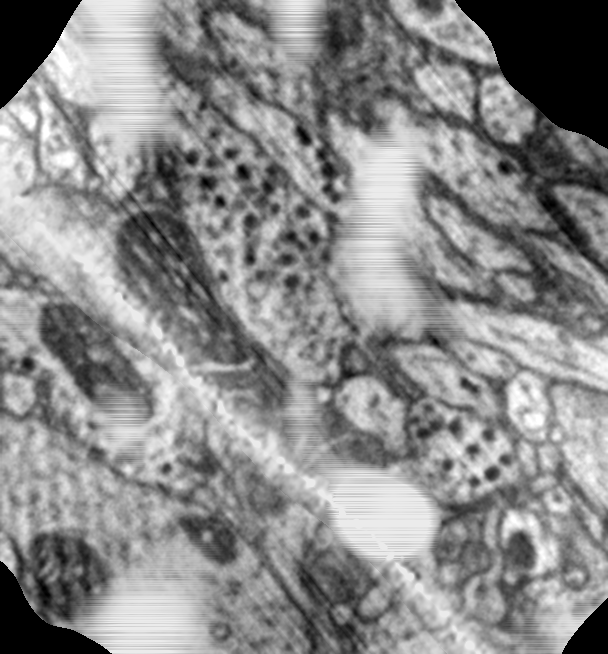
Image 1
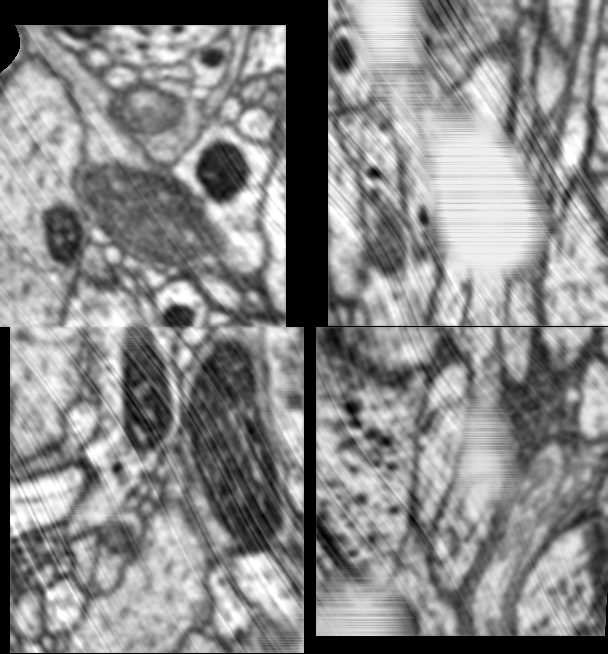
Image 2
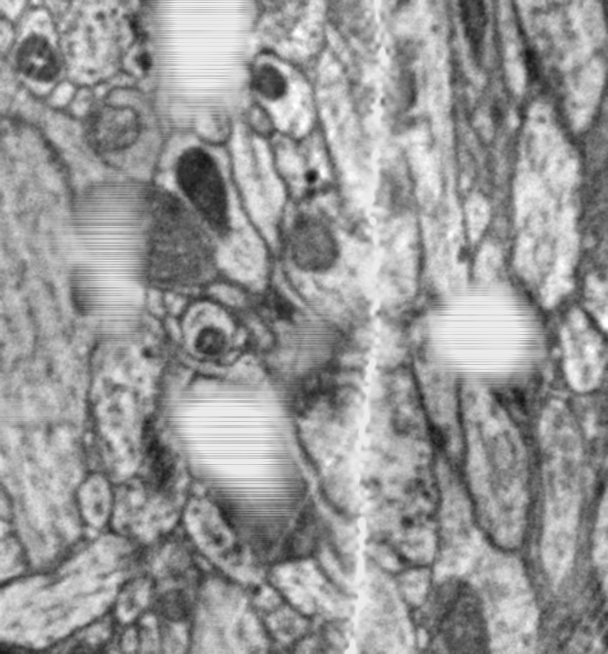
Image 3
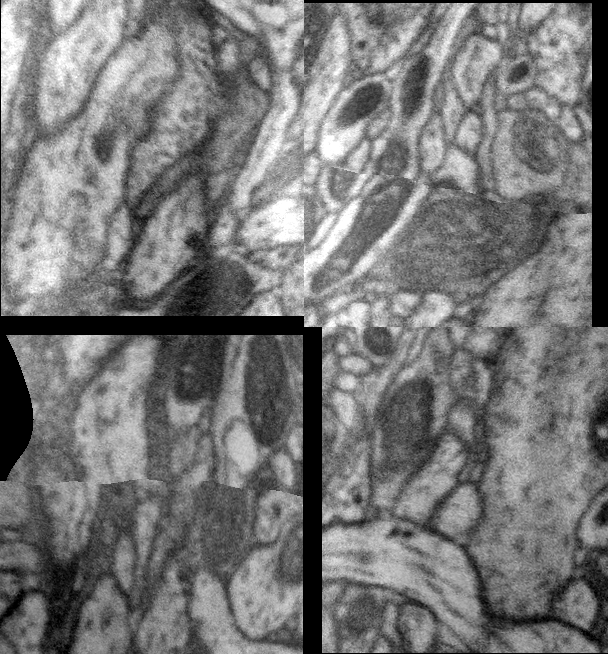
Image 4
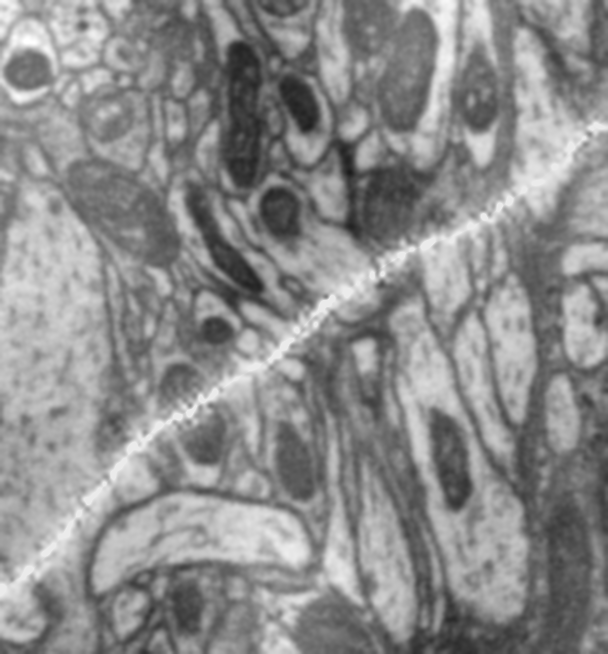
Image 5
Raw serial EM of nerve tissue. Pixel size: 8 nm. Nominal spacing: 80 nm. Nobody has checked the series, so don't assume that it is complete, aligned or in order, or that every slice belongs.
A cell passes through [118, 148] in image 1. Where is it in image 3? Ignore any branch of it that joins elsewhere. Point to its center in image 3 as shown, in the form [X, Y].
[300, 580]

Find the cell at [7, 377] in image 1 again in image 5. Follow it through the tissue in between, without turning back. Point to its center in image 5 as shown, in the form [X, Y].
[138, 483]

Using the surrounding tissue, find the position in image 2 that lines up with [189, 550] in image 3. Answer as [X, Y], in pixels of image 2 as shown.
[155, 492]

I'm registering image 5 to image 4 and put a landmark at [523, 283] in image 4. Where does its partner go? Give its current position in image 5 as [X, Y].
[80, 246]

